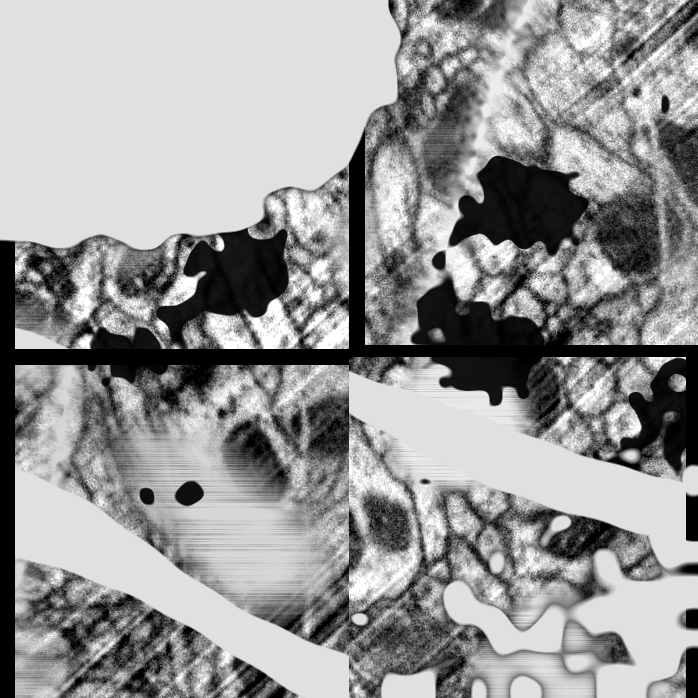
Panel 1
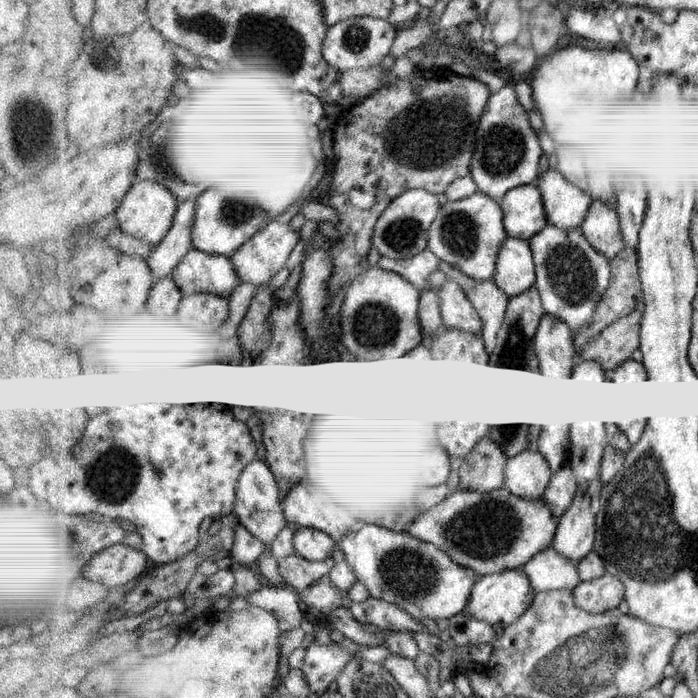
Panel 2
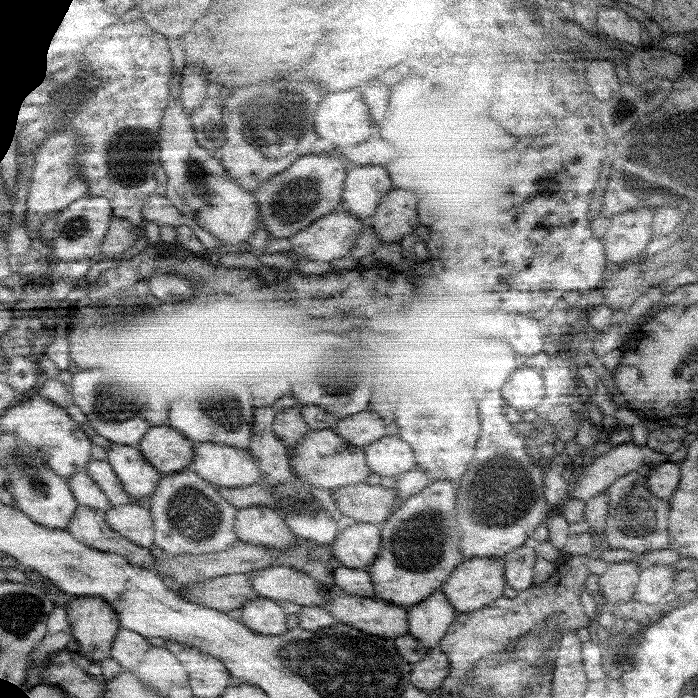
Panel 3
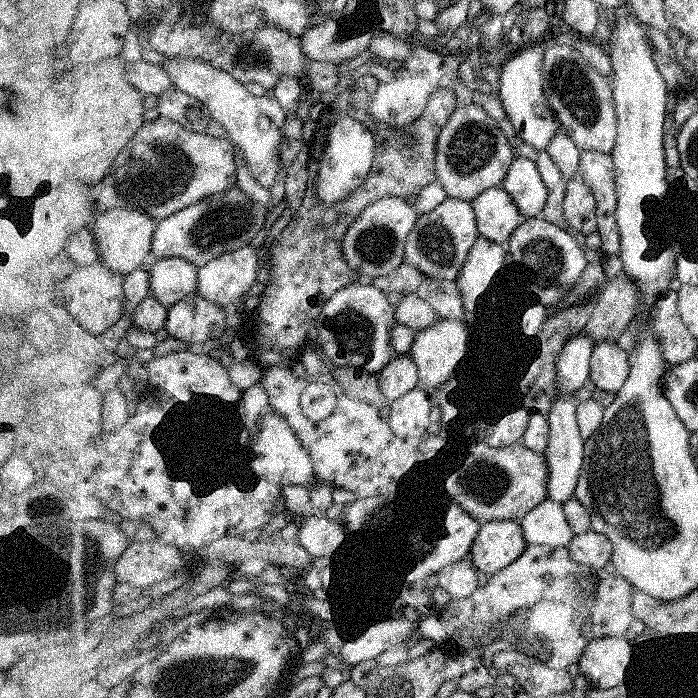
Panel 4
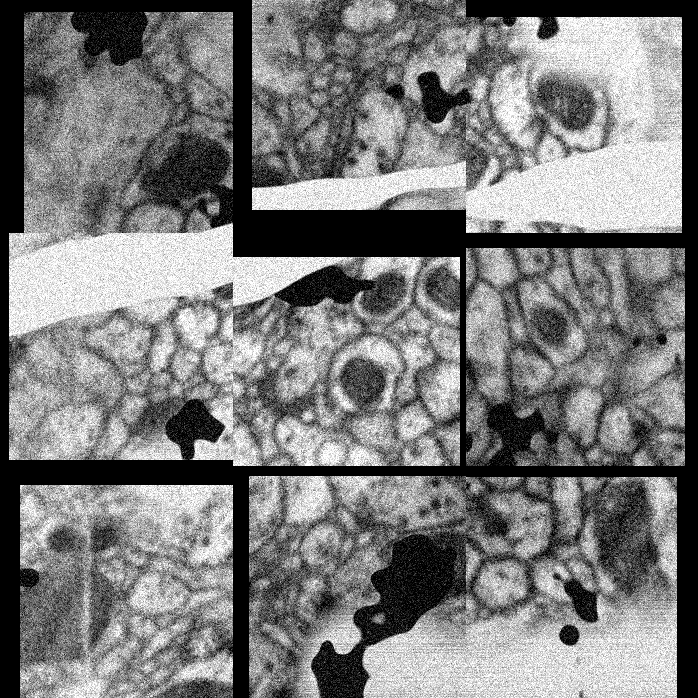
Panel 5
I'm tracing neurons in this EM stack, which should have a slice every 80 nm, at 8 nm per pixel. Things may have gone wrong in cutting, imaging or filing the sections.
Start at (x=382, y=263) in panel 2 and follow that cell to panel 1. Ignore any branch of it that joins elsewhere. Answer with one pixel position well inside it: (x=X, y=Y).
(x=298, y=293)

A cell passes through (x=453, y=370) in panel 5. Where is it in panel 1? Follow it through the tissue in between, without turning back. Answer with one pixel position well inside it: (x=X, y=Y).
(x=589, y=389)

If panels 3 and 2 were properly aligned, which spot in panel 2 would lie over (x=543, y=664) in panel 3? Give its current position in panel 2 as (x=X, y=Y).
(x=550, y=692)

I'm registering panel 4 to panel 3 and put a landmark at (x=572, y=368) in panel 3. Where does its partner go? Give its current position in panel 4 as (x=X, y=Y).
(x=286, y=573)

